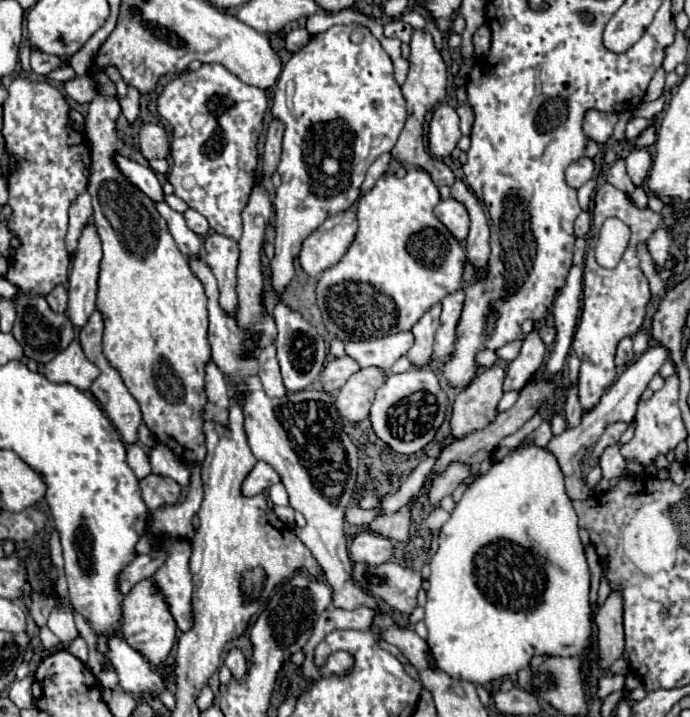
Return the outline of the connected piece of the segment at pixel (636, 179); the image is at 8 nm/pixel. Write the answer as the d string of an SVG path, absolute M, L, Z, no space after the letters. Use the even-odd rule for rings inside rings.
M633 149L627 159L627 175L631 177L631 181L635 185L641 185L647 177L649 177L649 171L651 171L651 165L653 165L653 159L649 155L647 149Z

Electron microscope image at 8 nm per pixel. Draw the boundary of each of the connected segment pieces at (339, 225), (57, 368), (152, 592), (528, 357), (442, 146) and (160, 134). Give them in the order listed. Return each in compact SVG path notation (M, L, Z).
M353 209L325 219L301 245L299 263L303 271L317 277L327 267L335 265L349 249L357 233L357 217Z
M71 341L65 351L45 365L45 377L53 383L73 383L77 389L87 391L97 379L99 369L85 357L79 341Z
M153 577L137 583L125 597L125 611L121 623L121 637L137 651L141 651L151 663L163 663L177 641L177 623L163 599L163 591L157 587Z
M533 329L531 333L525 335L523 347L521 347L517 359L513 359L509 363L503 389L505 391L523 389L529 383L529 379L533 379L533 375L539 371L539 367L543 365L543 357L545 357L545 343L543 343L539 331Z
M447 103L433 111L429 121L429 153L435 157L449 157L461 139L459 115Z
M145 123L139 131L139 147L145 159L153 157L167 157L169 155L169 139L161 125Z

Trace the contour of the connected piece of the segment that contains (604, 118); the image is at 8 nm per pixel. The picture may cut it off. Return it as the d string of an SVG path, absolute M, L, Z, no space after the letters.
M591 109L585 115L583 131L585 131L585 135L589 139L593 139L597 143L605 143L611 137L611 133L613 133L615 123L617 123L617 117L613 113L605 113L605 111Z

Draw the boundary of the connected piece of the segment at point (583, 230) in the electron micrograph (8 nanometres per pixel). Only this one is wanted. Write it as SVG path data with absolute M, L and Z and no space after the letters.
M581 211L579 217L575 219L575 237L587 235L591 229L591 215L587 211Z

